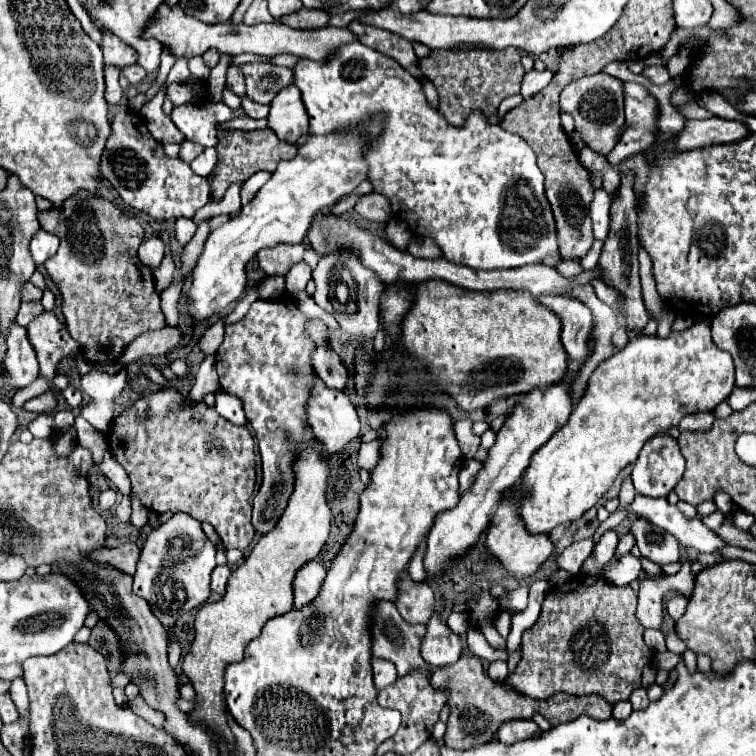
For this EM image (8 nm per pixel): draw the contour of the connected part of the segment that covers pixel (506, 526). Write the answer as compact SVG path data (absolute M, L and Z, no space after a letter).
M508 497L500 501L500 507L496 509L490 521L490 527L486 533L486 545L500 559L500 563L516 577L534 575L536 569L554 553L554 543L550 541L550 535L532 535L518 513L518 505L514 503L514 499L508 499Z

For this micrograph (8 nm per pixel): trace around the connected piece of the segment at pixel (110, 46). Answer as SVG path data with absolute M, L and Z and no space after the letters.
M104 35L102 51L104 51L104 61L116 67L136 65L138 61L138 53L130 45L126 45L122 39L116 39L114 35Z

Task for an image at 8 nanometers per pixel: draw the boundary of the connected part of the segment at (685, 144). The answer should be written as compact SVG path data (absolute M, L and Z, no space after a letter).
M720 117L704 119L704 121L686 121L684 131L678 137L680 151L708 147L718 143L736 143L750 135L750 129L740 121L724 121Z

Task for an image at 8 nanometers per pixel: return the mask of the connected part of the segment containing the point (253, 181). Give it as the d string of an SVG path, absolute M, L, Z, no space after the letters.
M258 171L254 173L250 179L246 179L246 183L242 183L242 205L250 203L254 199L254 195L258 193L258 189L268 181L268 173L266 171Z

